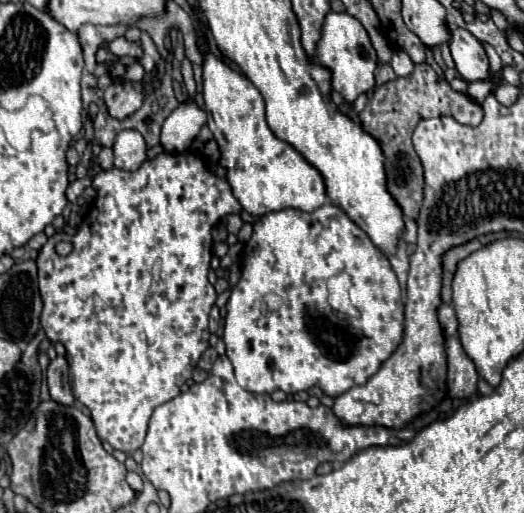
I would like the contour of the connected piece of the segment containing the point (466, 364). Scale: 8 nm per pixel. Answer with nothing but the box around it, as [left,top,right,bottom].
[447,338,479,398]

